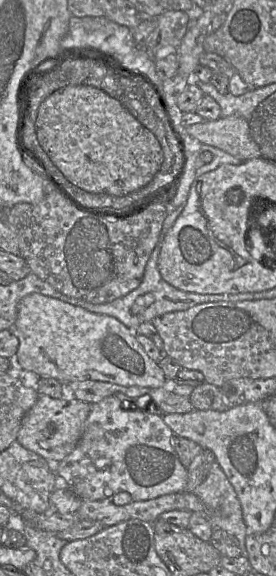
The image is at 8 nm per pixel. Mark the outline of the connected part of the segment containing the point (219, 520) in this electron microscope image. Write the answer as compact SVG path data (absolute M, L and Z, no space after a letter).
M215 460L205 480L193 493L206 507L205 515L213 529L222 529L235 536L241 554L246 556L247 527L243 519L242 507L237 494Z

